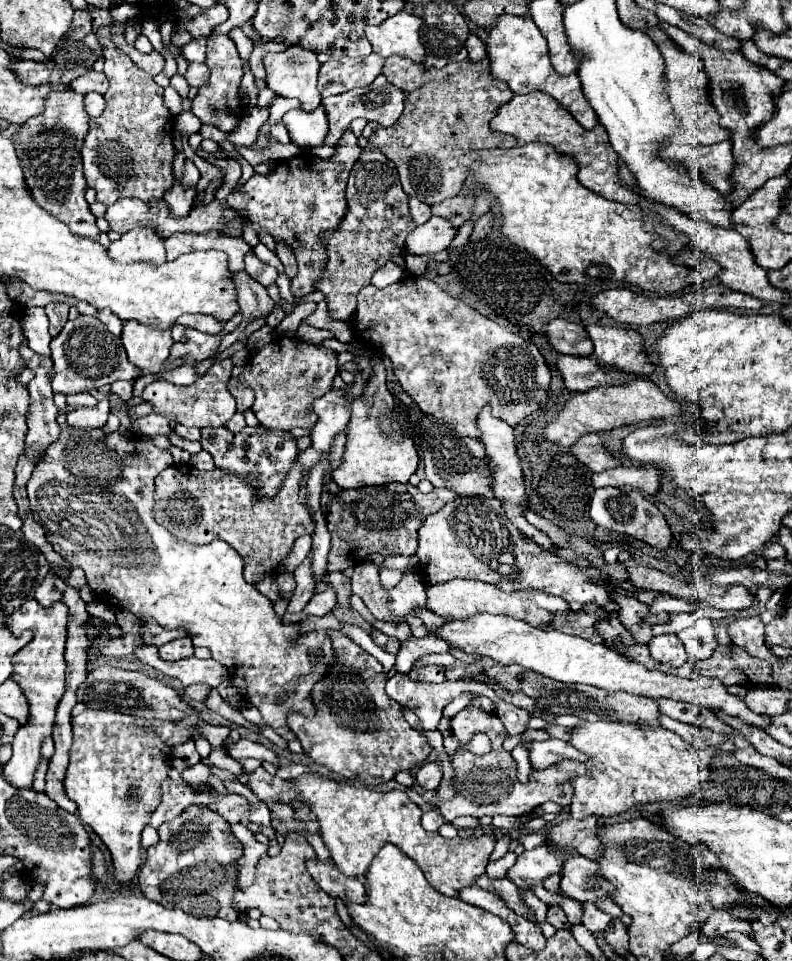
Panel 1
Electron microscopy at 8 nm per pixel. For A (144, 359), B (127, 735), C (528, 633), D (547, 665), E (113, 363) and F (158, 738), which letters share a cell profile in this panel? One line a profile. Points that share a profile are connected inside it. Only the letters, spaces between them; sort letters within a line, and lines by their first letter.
A
B F
C D
E

